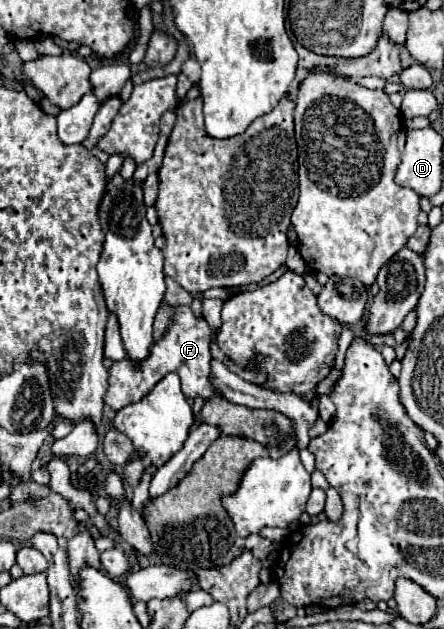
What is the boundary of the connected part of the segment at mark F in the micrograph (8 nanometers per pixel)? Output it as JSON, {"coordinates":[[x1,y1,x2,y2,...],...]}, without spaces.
{"coordinates":[[189,305,175,307,173,319,171,319,167,331,163,333,163,337,159,341,153,343,151,355,149,355,149,359,145,359,145,363,141,363,141,367,135,369,133,363,129,363,127,359,113,363,113,367,109,369,109,387,107,387,107,395,105,395,105,405,119,411,119,409,127,407,129,403,141,401,167,373,179,375,185,397,191,397,191,399,217,397,219,393,211,383,211,359,213,359,211,343,217,341,217,335,219,335,219,329,211,329,209,323,203,317,197,317]]}

